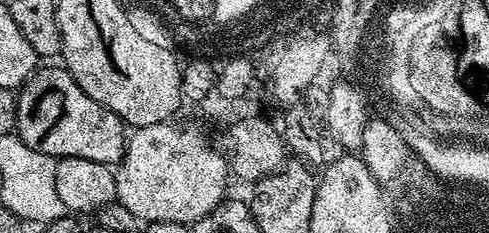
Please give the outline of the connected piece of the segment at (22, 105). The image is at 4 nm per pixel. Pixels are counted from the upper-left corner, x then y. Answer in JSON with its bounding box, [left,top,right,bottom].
[16,67,127,166]

